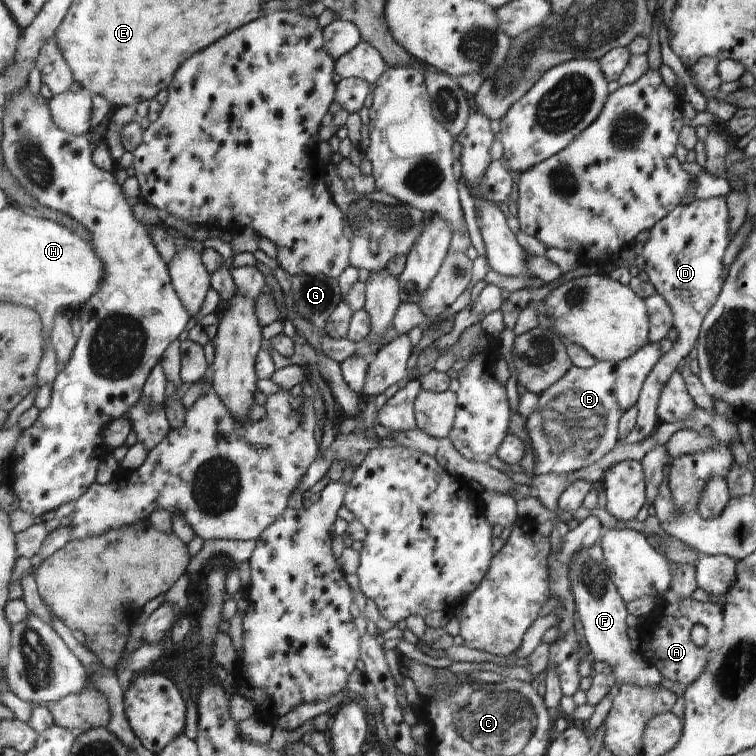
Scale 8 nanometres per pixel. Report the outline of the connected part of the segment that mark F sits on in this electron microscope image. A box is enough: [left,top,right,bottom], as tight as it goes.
[569,544,663,698]

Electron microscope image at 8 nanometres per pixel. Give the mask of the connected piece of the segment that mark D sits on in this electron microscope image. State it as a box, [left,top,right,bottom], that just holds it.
[618,197,728,444]

